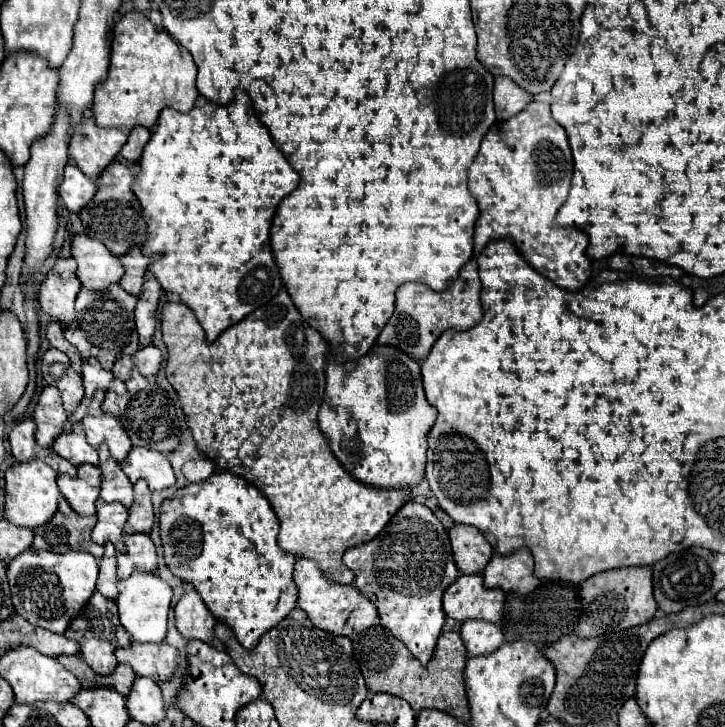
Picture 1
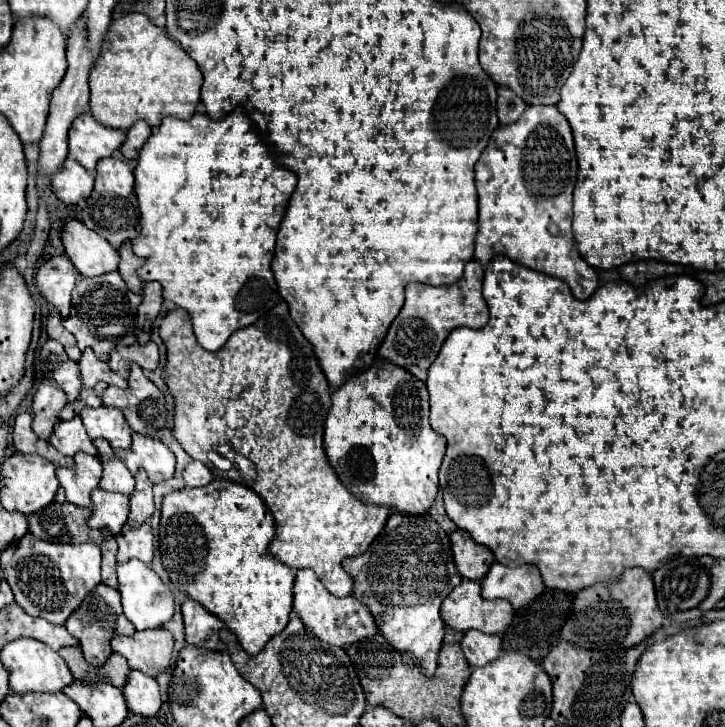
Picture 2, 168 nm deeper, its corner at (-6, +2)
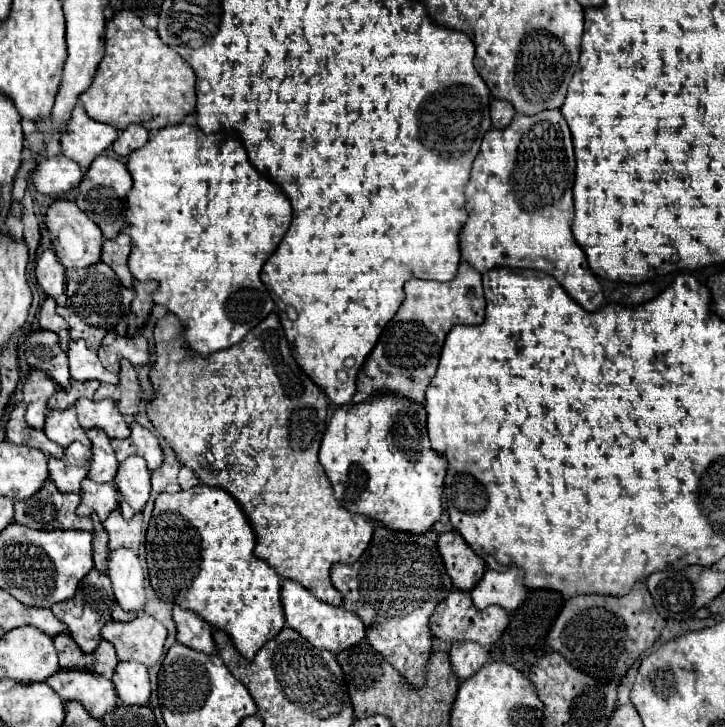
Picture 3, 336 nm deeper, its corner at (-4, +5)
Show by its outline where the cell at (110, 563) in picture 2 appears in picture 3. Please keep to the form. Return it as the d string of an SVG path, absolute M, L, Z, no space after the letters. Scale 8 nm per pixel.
M96 514L92 516L94 520L94 540L92 540L92 546L94 546L94 568L98 572L108 572L108 566L106 566L106 556L108 556L108 532L104 530L102 522L96 518Z

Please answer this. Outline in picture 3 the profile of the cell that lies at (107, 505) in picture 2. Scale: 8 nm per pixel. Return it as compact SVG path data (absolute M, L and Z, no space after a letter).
M90 478L82 480L82 494L80 494L82 502L76 510L78 516L90 516L90 514L98 514L100 522L104 522L108 518L108 514L112 510L118 510L120 506L120 492L116 490L116 484L96 484Z

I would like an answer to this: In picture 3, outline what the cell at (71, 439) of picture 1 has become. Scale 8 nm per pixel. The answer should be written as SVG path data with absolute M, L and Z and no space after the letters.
M68 408L68 410L62 410L62 412L50 410L48 416L46 416L44 432L50 440L60 444L62 448L66 448L72 442L82 442L84 446L90 446L86 430L78 426L78 418L76 418L74 408Z

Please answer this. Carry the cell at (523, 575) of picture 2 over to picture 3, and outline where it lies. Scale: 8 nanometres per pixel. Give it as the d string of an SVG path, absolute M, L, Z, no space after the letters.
M508 568L506 572L486 570L482 580L470 592L476 608L486 608L490 604L502 606L504 610L516 610L528 594L524 586L524 572L520 568Z

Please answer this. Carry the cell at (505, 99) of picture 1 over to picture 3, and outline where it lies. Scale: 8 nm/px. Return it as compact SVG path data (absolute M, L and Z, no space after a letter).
M492 100L490 102L490 116L492 116L492 126L494 128L506 128L510 124L510 120L514 118L516 110L512 108L510 102L504 102L504 100Z

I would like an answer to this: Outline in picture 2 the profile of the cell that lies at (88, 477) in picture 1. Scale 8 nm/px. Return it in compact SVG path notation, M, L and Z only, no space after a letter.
M80 451L74 455L74 467L58 467L56 477L70 503L90 507L90 491L100 483L102 465L98 457Z

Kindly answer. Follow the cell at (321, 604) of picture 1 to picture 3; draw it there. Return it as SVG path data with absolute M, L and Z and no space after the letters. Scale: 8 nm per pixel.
M282 580L282 606L286 624L294 628L302 638L306 638L314 648L330 650L332 654L338 654L354 644L358 644L366 636L364 622L360 616L346 608L336 608L326 602L320 602L316 596L312 596L304 586L300 586L296 580Z

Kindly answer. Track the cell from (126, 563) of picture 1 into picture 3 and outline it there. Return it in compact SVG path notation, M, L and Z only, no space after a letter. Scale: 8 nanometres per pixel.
M114 510L106 522L104 522L106 532L110 534L110 550L118 550L118 548L130 548L130 550L138 550L144 538L142 532L142 514L136 514L132 520L124 520L120 510Z

